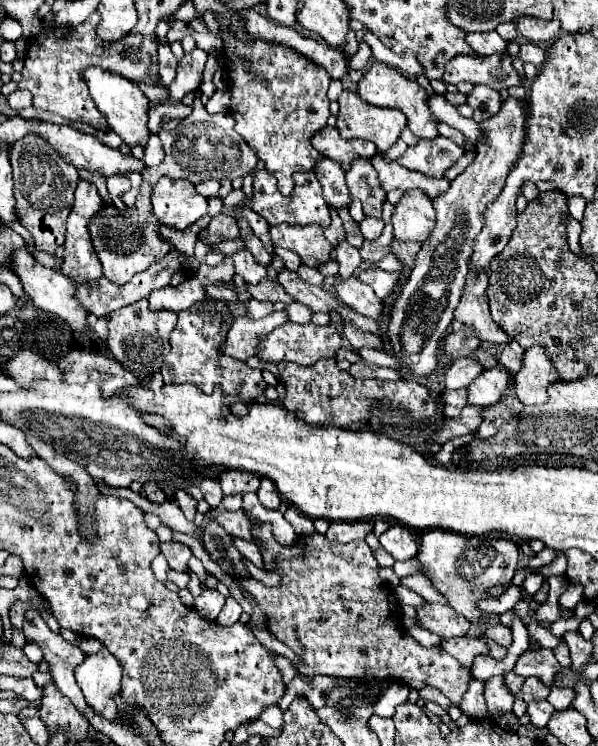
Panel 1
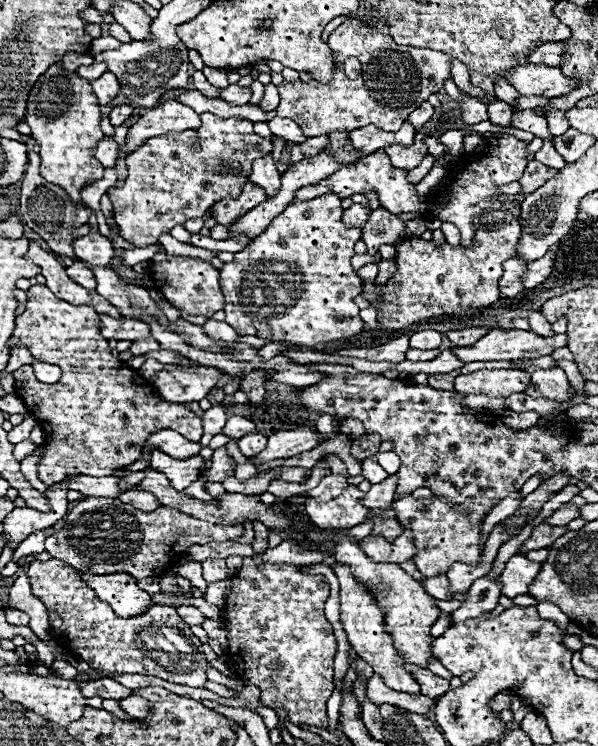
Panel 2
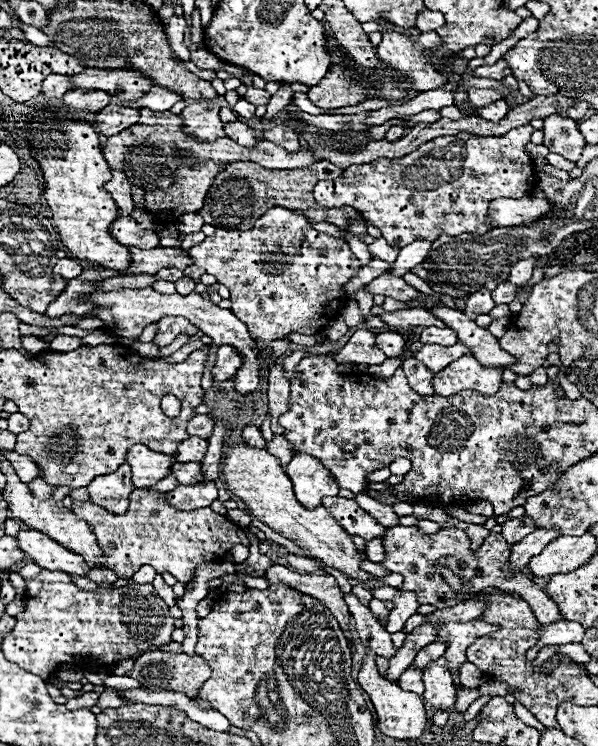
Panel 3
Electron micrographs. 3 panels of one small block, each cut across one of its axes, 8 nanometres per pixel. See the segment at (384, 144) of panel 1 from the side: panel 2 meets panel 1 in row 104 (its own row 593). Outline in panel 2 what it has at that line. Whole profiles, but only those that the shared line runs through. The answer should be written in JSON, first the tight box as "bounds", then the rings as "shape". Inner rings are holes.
{"bounds":[324,558,420,694],"shape":[[[328,558],[324,564],[328,564],[340,580],[340,602],[342,602],[340,620],[344,624],[344,632],[348,636],[350,646],[358,652],[360,658],[364,658],[374,668],[376,674],[380,674],[384,678],[386,686],[390,686],[392,690],[398,690],[398,692],[420,694],[420,686],[414,682],[412,674],[408,674],[408,670],[404,670],[404,664],[406,664],[404,656],[394,648],[394,640],[386,632],[384,610],[380,610],[380,606],[376,606],[372,592],[368,592],[368,588],[362,582],[356,582],[356,578],[352,578],[350,566],[344,566],[332,558]]]}

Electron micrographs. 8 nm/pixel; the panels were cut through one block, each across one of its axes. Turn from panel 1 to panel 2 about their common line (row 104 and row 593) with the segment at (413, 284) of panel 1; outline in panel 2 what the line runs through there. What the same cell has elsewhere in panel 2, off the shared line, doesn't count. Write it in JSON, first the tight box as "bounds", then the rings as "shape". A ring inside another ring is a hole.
{"bounds":[500,556,540,598],"shape":[[[512,556],[506,564],[506,570],[500,576],[502,594],[508,598],[516,598],[520,594],[528,594],[528,586],[532,578],[536,578],[540,570],[540,564],[530,562],[526,556]]]}

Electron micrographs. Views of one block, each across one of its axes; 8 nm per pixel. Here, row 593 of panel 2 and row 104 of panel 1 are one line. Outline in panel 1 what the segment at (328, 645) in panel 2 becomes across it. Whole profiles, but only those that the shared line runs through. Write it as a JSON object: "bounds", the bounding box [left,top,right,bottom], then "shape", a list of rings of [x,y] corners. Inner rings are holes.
{"bounds":[222,30,330,196],"shape":[[[228,30],[222,32],[222,38],[226,56],[232,64],[228,78],[232,92],[230,114],[236,120],[234,130],[256,152],[258,160],[266,164],[266,170],[278,178],[280,194],[290,196],[292,174],[312,170],[314,162],[322,158],[322,154],[312,146],[310,138],[326,126],[326,120],[330,116],[326,98],[330,76],[324,68],[312,64],[290,48],[266,44],[262,40],[242,44]],[[238,56],[244,56],[252,62],[254,76],[244,72]]]}

